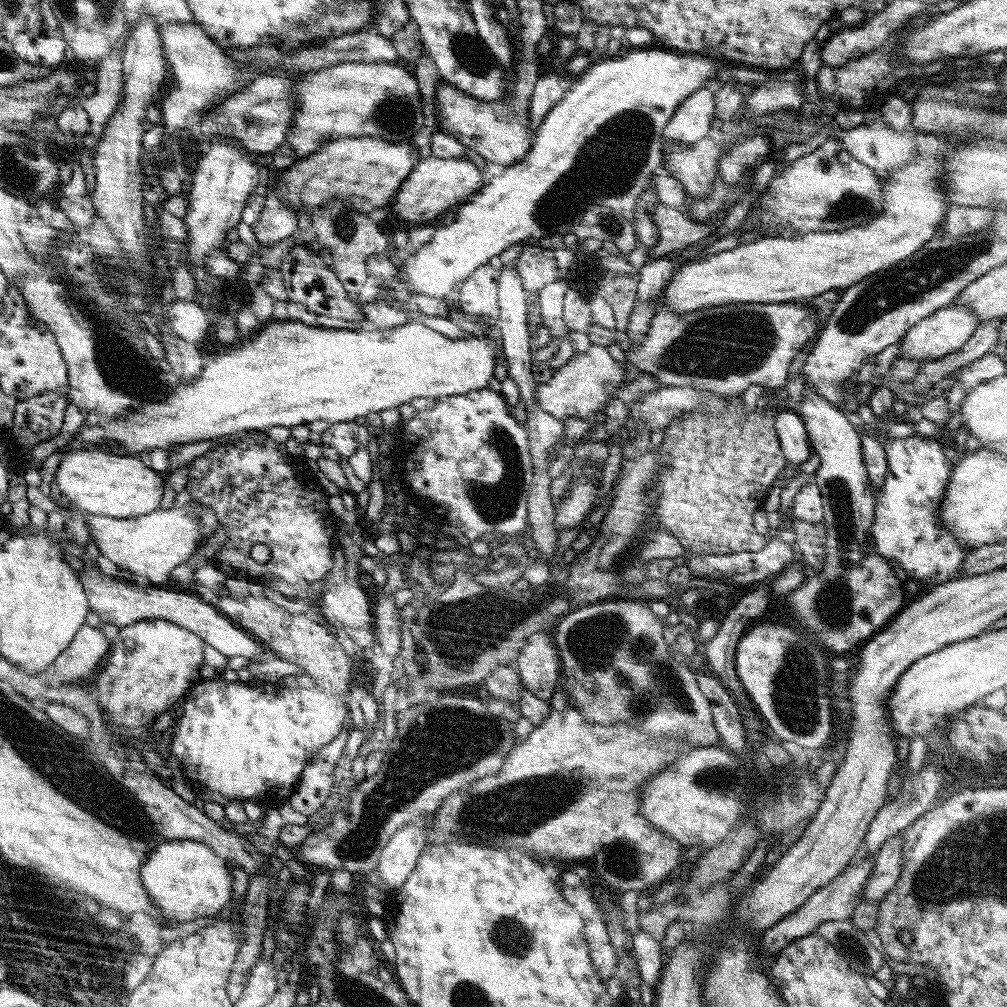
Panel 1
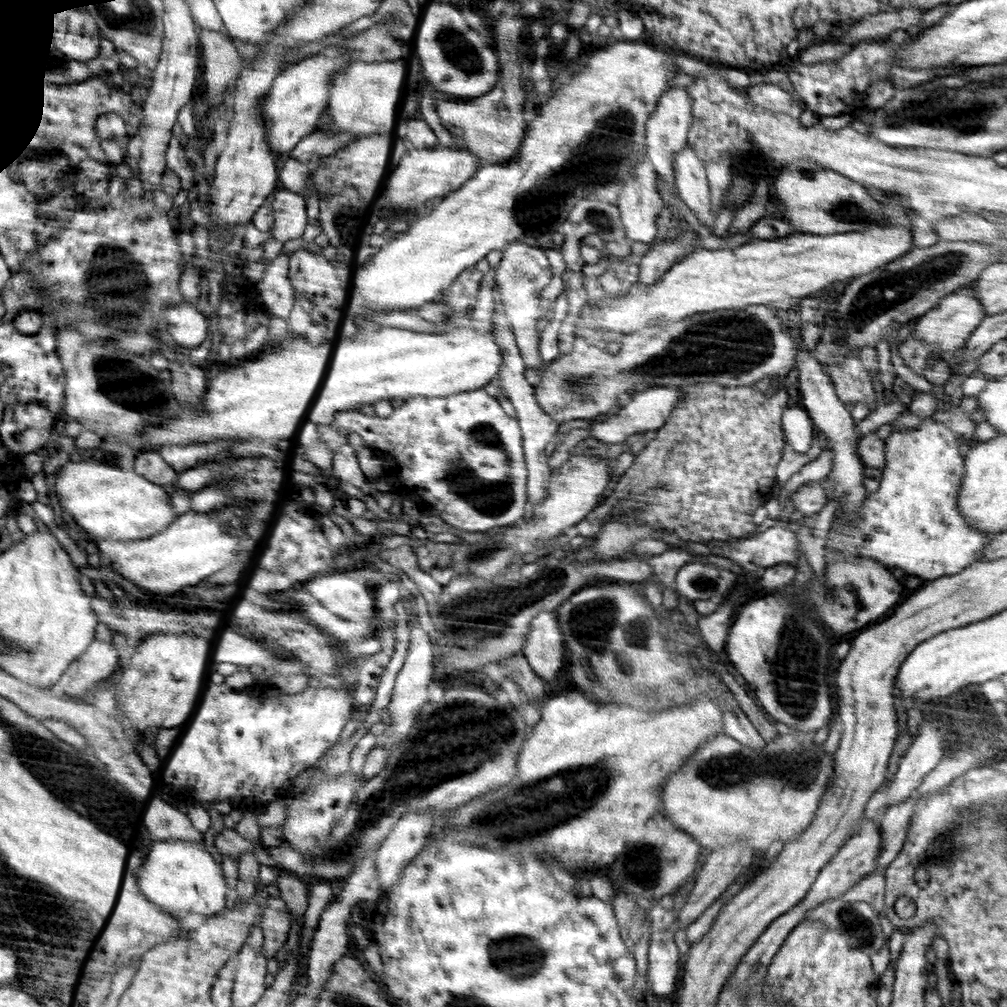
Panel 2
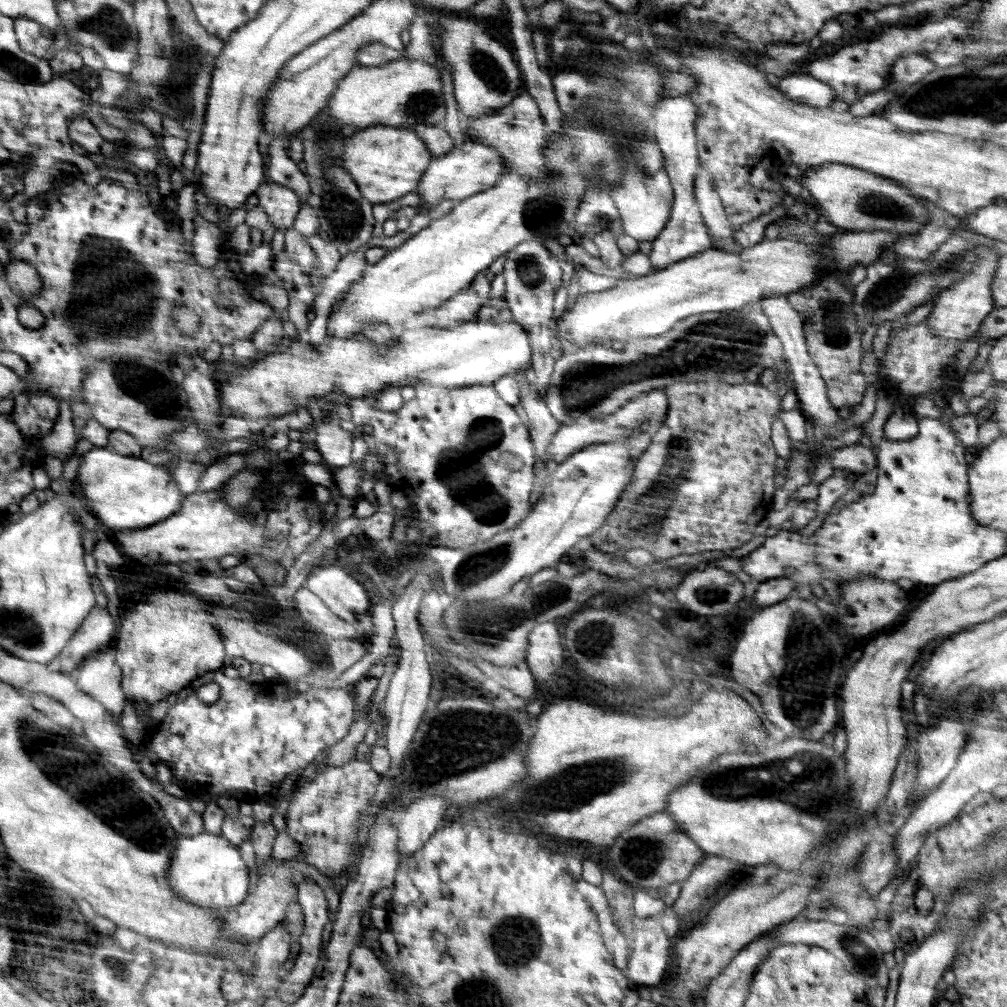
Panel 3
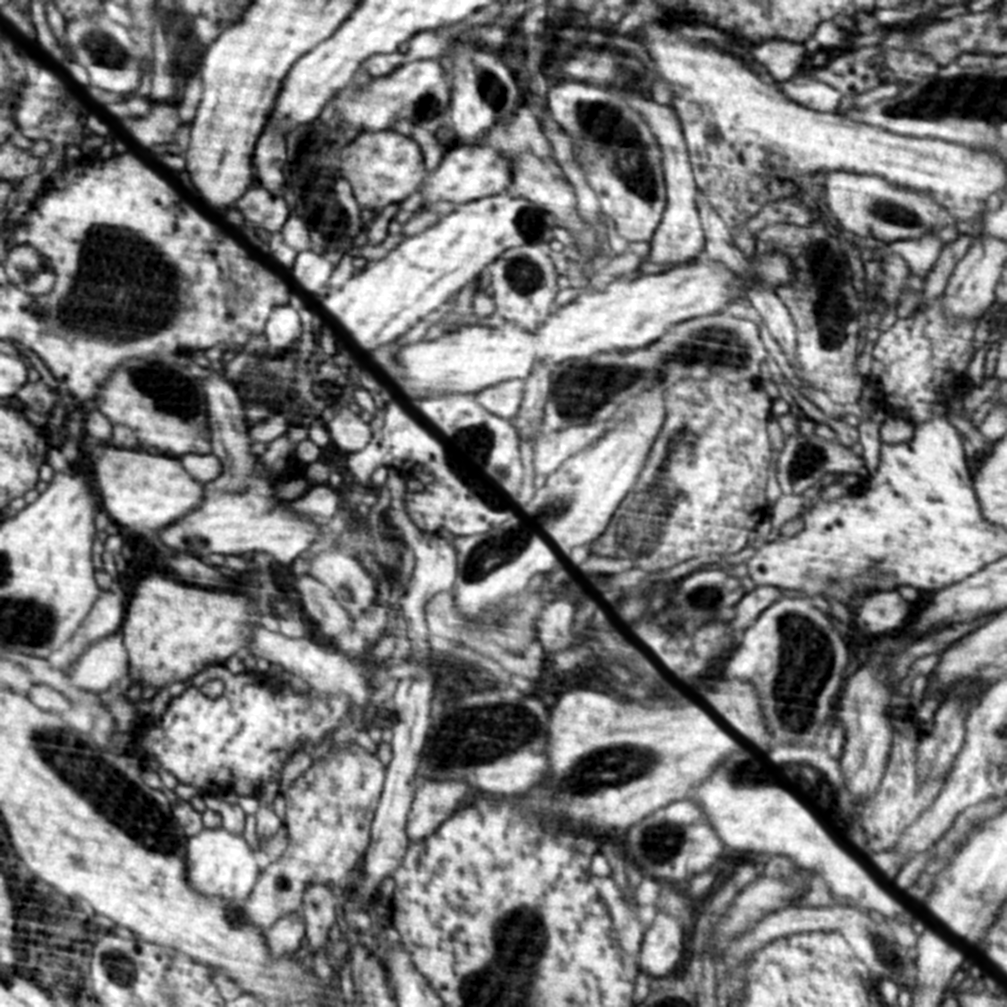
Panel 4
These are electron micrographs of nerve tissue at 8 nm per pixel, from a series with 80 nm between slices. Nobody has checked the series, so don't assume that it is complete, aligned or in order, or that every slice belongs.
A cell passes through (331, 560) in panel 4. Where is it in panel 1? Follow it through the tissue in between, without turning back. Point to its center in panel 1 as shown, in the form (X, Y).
(348, 603)

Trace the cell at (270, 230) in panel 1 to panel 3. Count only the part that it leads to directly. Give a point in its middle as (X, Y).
(282, 206)

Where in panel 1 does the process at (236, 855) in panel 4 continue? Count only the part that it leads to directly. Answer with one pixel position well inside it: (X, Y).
(189, 880)

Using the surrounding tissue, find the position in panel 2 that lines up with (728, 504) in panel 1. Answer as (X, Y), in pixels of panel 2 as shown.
(728, 495)

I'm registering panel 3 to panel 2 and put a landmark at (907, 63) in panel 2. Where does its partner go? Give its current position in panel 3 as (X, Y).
(940, 46)

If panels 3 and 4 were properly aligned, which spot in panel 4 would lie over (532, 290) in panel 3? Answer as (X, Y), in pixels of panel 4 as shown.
(525, 297)

